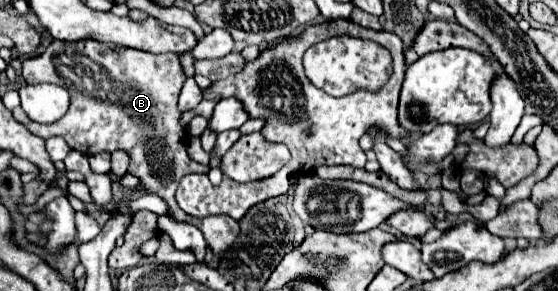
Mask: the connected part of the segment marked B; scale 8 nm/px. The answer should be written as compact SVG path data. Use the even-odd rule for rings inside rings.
M53 40L47 50L41 56L35 58L27 58L23 60L23 78L27 84L57 84L61 88L65 88L71 96L71 104L67 114L57 120L55 124L39 124L33 120L21 120L21 124L27 126L27 130L43 140L51 138L51 136L63 136L67 140L67 144L73 150L79 150L85 156L93 156L99 152L115 152L115 150L123 150L129 156L129 174L139 178L139 190L141 192L149 192L149 194L157 194L159 198L163 198L169 206L169 216L177 222L187 222L193 224L195 228L199 228L207 240L207 246L213 250L213 254L217 258L225 258L227 250L237 242L241 230L239 224L233 222L231 218L221 218L221 216L209 216L209 218L193 218L189 214L185 214L175 200L175 190L179 186L179 180L185 174L203 174L209 172L209 166L203 166L195 160L189 158L187 154L187 126L181 126L181 110L177 106L177 98L179 92L183 88L185 82L185 72L179 64L179 58L175 54L145 54L143 50L131 50L131 48L115 48L115 50L101 50L99 42L93 40L85 40L85 42L61 42L61 40ZM85 58L91 58L97 66L85 66Z

